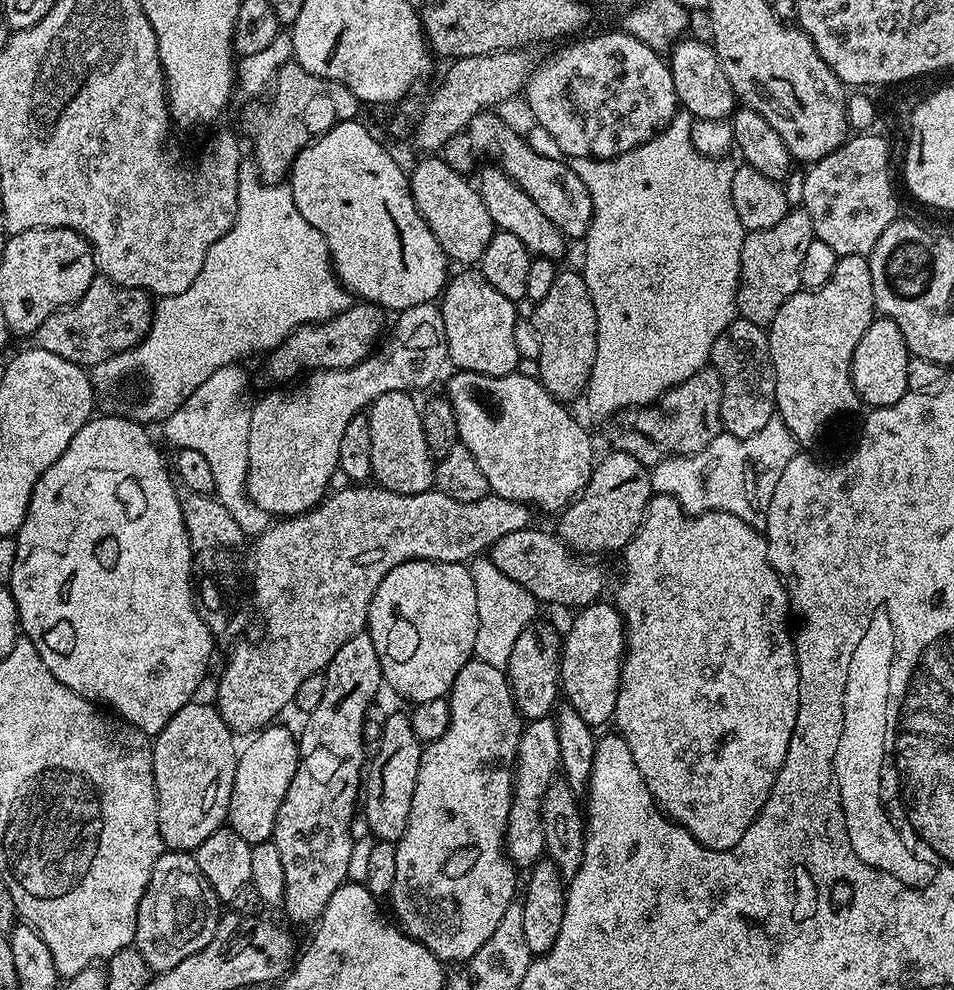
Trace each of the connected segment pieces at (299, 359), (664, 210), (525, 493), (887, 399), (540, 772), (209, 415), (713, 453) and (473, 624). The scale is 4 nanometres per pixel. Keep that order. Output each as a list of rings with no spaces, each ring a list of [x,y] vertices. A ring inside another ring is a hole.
[[[356,302],[345,312],[331,316],[328,320],[317,320],[293,328],[291,334],[280,345],[267,353],[268,361],[264,364],[264,372],[276,380],[292,382],[309,370],[353,368],[354,365],[362,363],[367,356],[372,355],[374,349],[381,343],[386,332],[384,316],[386,316],[385,309],[380,305]]]
[[[680,110],[653,140],[631,148],[613,160],[593,160],[591,156],[573,156],[570,160],[574,174],[582,178],[592,199],[592,224],[588,227],[588,235],[582,240],[585,252],[582,275],[598,318],[598,350],[586,389],[586,401],[596,416],[615,417],[625,410],[643,408],[659,400],[669,388],[690,378],[709,363],[718,334],[722,334],[722,330],[726,330],[726,326],[738,316],[736,286],[740,278],[740,255],[746,233],[742,222],[738,222],[738,210],[734,210],[734,198],[730,194],[734,168],[727,164],[727,159],[704,156],[695,148],[691,140],[693,123],[694,117]]]
[[[453,371],[448,380],[446,398],[458,422],[459,443],[474,454],[482,474],[486,474],[489,489],[495,495],[519,504],[545,508],[559,513],[577,499],[588,485],[594,467],[592,440],[588,432],[567,412],[565,405],[545,390],[535,375],[487,376],[477,372]]]
[[[883,318],[873,319],[866,334],[862,334],[852,359],[852,385],[856,387],[857,397],[865,400],[869,409],[885,408],[898,402],[898,398],[909,392],[906,386],[909,359],[910,353],[902,338],[902,330],[898,330],[896,323]]]
[[[555,719],[527,721],[516,751],[512,781],[512,809],[508,812],[508,823],[504,826],[502,845],[509,861],[517,869],[531,869],[532,865],[545,855],[542,818],[540,817],[542,798],[546,794],[548,785],[560,771],[560,750]]]
[[[234,363],[214,370],[214,374],[210,374],[210,378],[206,378],[206,382],[202,382],[202,386],[198,386],[198,390],[174,410],[174,414],[164,419],[162,428],[173,449],[198,450],[198,454],[205,456],[214,473],[216,499],[230,510],[230,518],[238,522],[245,537],[255,538],[268,529],[270,517],[248,497],[246,491],[252,414],[249,405],[240,401],[244,396],[244,372],[240,367],[239,363]]]
[[[774,418],[766,422],[758,434],[749,436],[729,436],[721,434],[714,438],[700,452],[693,452],[691,456],[674,456],[661,459],[651,465],[650,475],[652,487],[659,495],[672,496],[684,511],[689,514],[701,512],[725,512],[742,518],[742,522],[752,525],[760,530],[768,523],[768,507],[774,494],[774,486],[778,486],[778,478],[782,478],[782,470],[786,470],[786,462],[798,454],[798,441],[789,430],[784,421]]]
[[[407,560],[402,562],[402,566],[394,566],[394,570],[390,570],[390,574],[386,574],[386,578],[382,578],[382,582],[378,582],[378,586],[374,590],[374,598],[370,602],[368,611],[366,630],[374,642],[374,650],[378,650],[380,675],[387,687],[389,684],[398,695],[412,700],[413,705],[447,697],[448,693],[452,691],[454,678],[458,678],[458,670],[462,670],[462,666],[466,666],[466,662],[473,659],[474,638],[478,638],[478,594],[474,594],[474,578],[471,567],[464,562],[451,564],[437,560]]]

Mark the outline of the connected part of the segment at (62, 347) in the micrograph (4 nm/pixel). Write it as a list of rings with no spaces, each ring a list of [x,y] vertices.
[[[98,274],[82,298],[50,314],[50,318],[32,333],[30,340],[35,347],[50,350],[50,354],[58,354],[58,358],[66,358],[66,362],[81,366],[105,364],[118,354],[132,351],[147,336],[153,311],[153,297],[143,288],[121,288],[107,276]]]

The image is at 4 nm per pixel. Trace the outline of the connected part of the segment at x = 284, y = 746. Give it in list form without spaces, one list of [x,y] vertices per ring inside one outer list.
[[[276,727],[261,728],[249,739],[252,741],[245,748],[243,745],[236,758],[227,823],[239,836],[246,838],[250,845],[272,839],[282,798],[286,798],[290,782],[294,782],[294,774],[300,761],[300,746],[294,732],[288,728]]]

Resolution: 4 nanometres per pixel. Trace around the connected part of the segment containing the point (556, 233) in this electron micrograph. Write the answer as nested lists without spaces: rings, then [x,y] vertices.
[[[491,166],[480,176],[478,191],[486,210],[490,210],[490,218],[493,225],[501,232],[513,232],[520,239],[522,246],[526,246],[533,257],[559,261],[559,256],[564,252],[566,237],[564,233],[534,206],[534,198],[526,194],[507,174],[498,166]]]

